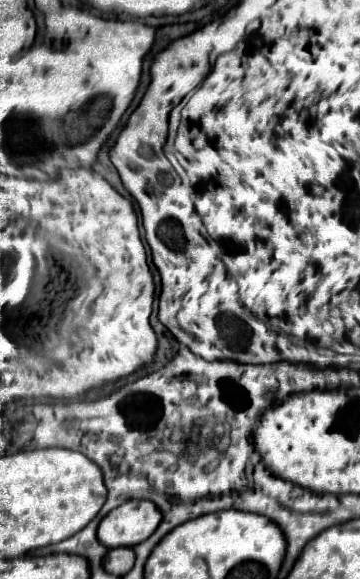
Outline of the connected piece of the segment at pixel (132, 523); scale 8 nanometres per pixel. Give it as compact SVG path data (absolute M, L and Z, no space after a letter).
M127 501L113 509L97 529L97 537L109 549L135 547L161 525L163 513L153 501Z

